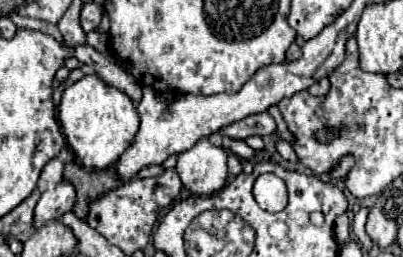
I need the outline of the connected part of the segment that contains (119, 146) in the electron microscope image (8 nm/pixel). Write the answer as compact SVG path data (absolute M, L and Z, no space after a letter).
M86 74L82 80L64 90L58 106L58 120L68 146L86 170L110 168L134 142L140 124L134 102L120 90L106 86L96 74Z

